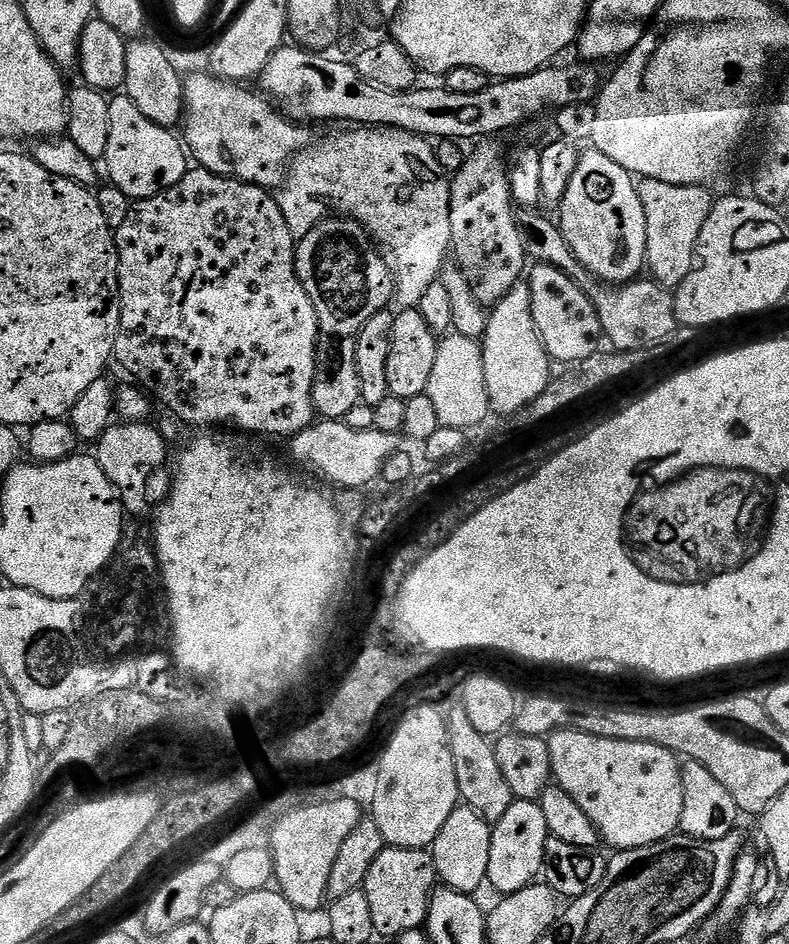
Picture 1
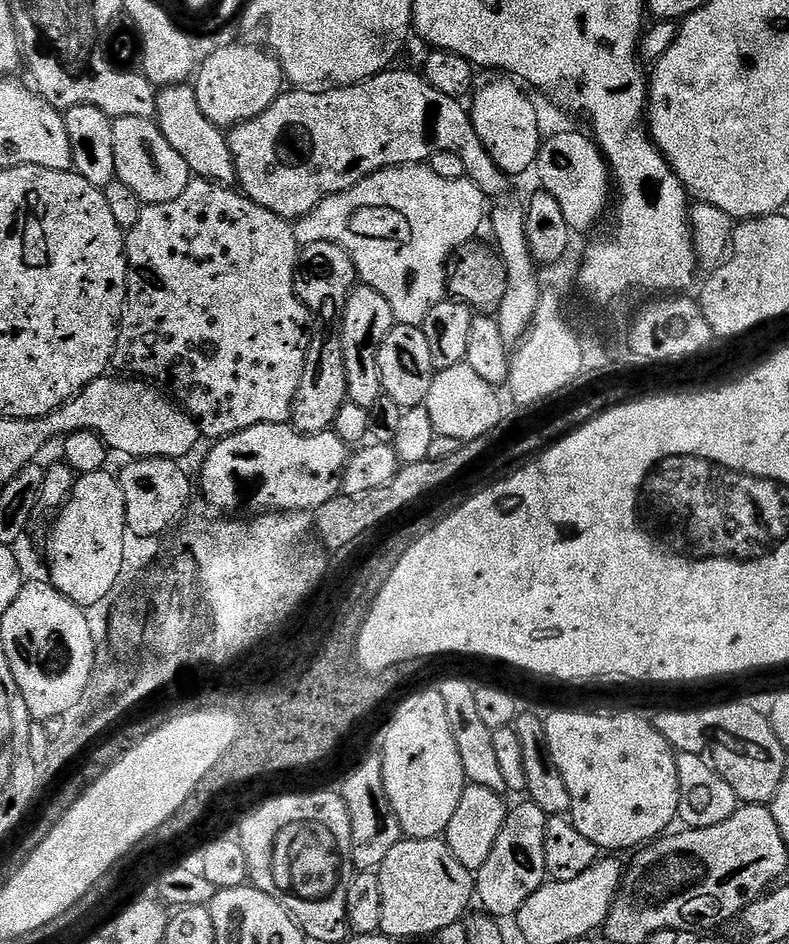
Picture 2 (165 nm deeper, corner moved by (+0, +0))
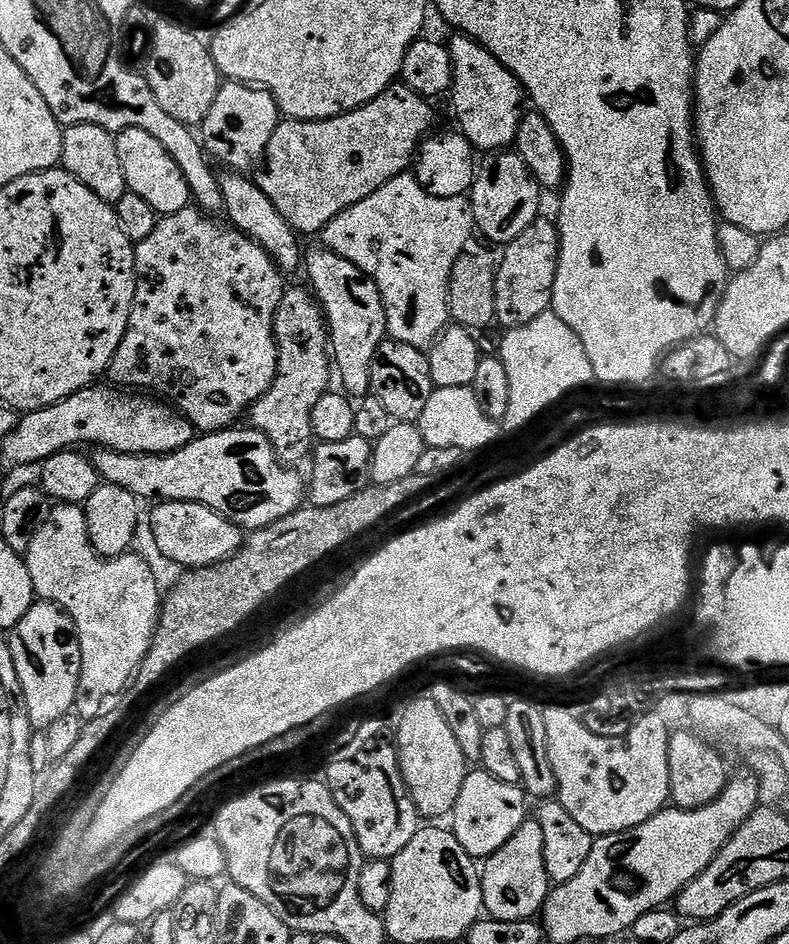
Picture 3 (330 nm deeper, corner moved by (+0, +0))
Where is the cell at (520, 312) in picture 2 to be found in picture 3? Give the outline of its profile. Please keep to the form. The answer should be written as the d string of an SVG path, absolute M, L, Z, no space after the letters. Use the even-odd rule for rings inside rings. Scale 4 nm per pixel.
M501 150L479 165L476 180L472 184L470 199L476 228L488 240L499 246L506 246L530 226L540 215L540 195L542 189L534 178L530 166L522 162L515 150Z

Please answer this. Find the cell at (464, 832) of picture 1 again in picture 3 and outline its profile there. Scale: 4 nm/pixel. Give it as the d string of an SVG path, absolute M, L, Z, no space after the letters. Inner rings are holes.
M483 770L469 771L466 782L462 782L462 794L458 794L458 802L450 813L450 830L462 842L462 850L474 858L492 856L510 838L514 838L514 830L529 819L528 803L530 797L520 784L502 782L502 778L494 778L494 774Z

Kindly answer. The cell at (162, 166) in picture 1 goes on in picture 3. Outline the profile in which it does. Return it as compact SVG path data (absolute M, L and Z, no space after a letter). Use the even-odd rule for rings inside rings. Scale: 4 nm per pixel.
M131 128L115 133L116 145L118 146L118 162L122 162L122 174L126 174L126 186L129 192L138 194L138 198L150 202L154 210L161 216L178 214L178 210L189 207L193 203L192 191L186 182L186 174L170 158L170 150L154 138L146 130Z

